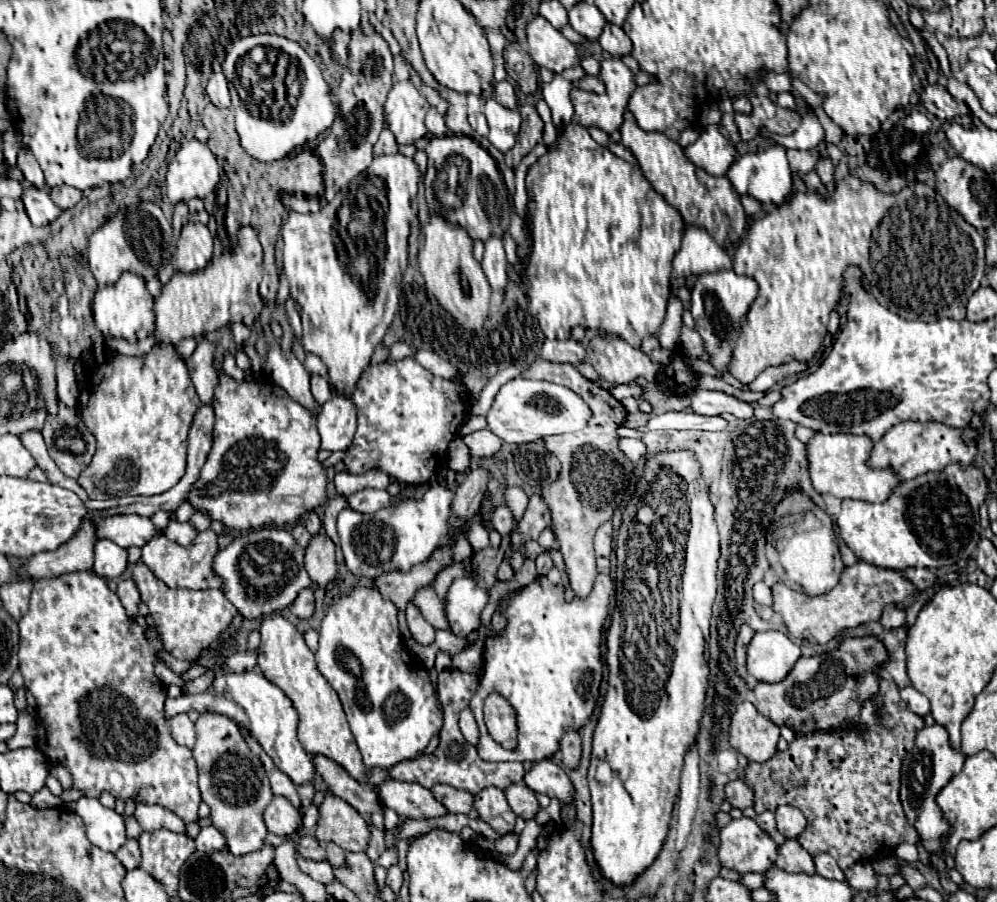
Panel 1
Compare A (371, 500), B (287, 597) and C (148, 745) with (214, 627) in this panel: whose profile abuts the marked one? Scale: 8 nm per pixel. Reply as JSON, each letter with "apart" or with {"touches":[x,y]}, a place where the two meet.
{"A":"apart","B":{"touches":[230,601]},"C":{"touches":[158,637]}}

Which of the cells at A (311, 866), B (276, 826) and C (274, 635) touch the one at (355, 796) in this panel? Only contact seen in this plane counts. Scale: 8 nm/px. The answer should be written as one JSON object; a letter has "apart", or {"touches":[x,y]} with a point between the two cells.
{"A":"apart","B":"apart","C":{"touches":[341,766]}}

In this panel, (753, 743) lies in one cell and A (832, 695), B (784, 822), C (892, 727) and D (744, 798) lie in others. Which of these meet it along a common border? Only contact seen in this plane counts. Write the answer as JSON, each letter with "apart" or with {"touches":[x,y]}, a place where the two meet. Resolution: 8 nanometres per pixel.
{"A":{"touches":[765,716]},"B":"apart","C":{"touches":[764,760]},"D":"apart"}

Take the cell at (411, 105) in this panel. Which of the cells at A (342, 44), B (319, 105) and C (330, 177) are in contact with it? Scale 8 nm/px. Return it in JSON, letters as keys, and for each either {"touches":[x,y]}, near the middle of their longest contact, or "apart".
{"A":"apart","B":"apart","C":{"touches":[383,106]}}

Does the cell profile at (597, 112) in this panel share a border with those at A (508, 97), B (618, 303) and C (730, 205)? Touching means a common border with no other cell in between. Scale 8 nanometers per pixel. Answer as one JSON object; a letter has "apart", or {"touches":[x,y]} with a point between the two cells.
{"A":"apart","B":{"touches":[579,124]},"C":{"touches":[623,119]}}

